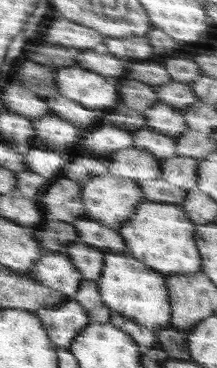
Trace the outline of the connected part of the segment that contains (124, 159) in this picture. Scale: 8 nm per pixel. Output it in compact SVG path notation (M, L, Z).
M140 148L120 149L104 158L110 162L110 172L138 181L162 178L162 159Z

